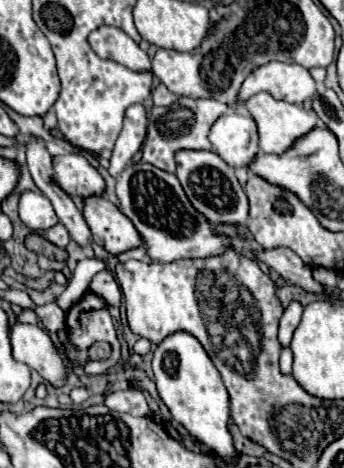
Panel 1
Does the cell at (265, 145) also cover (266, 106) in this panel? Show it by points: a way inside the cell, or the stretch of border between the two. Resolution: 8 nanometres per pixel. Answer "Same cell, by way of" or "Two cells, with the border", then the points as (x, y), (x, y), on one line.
Same cell, by way of (272, 126)

